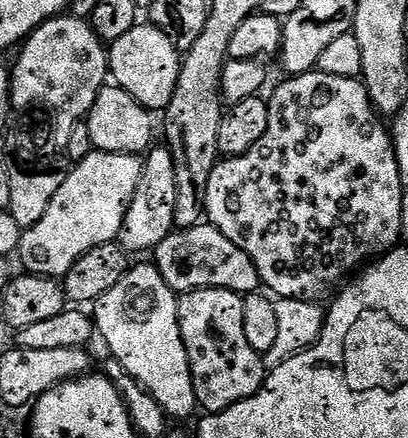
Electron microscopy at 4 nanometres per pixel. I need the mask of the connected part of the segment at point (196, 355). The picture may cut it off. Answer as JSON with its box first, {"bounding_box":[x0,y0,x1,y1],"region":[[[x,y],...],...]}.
{"bounding_box":[178,288,268,414],"region":[[[220,288],[193,290],[178,299],[180,332],[184,340],[184,348],[188,352],[196,400],[206,414],[218,414],[222,410],[232,408],[232,404],[240,404],[240,400],[248,400],[248,396],[252,396],[264,384],[268,373],[263,355],[257,354],[252,344],[248,344],[248,339],[244,337],[242,299],[243,295]]]}

